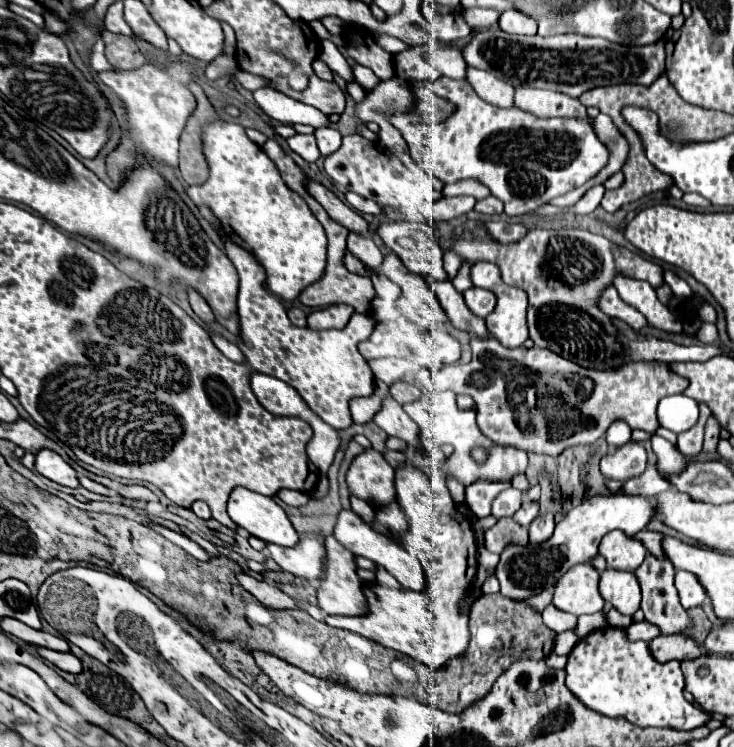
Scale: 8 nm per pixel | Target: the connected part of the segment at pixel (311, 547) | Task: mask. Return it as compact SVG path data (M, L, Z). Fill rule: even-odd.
M304 539L296 547L280 547L270 543L268 553L284 573L308 581L318 581L324 573L324 547L314 539Z

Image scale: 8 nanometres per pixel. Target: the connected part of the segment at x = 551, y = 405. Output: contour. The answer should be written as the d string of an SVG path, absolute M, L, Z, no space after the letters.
M470 339L472 361L468 365L448 365L434 377L434 387L450 389L456 395L470 395L476 403L476 415L480 431L498 445L512 445L522 451L560 455L574 445L590 445L604 437L614 421L626 421L632 429L654 433L658 429L656 407L666 395L682 393L688 387L688 379L672 373L664 363L628 363L612 371L586 371L578 365L562 365L562 369L534 369L534 349L508 349L496 339Z

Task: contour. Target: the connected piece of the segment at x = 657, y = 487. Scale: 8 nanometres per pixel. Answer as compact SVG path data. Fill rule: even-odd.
M650 465L640 477L630 479L624 483L626 495L640 495L640 497L656 497L658 493L664 493L670 489L670 483L658 473L656 465Z

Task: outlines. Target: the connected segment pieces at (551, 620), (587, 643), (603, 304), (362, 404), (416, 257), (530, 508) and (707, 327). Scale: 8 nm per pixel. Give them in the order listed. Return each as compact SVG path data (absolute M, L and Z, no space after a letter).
M548 605L548 607L544 609L542 617L544 617L544 623L546 623L552 631L556 631L556 633L576 629L576 621L578 621L578 617L574 617L574 615L568 615L568 613L556 611L554 605Z
M606 627L584 637L568 655L566 687L584 707L606 715L624 717L638 727L670 727L678 731L704 725L710 715L688 703L682 695L684 677L678 661L660 665L650 657L644 641L628 641L624 629Z
M610 285L602 291L600 299L598 299L598 307L608 315L608 317L616 317L616 319L622 319L626 321L632 329L640 331L642 327L646 327L646 317L636 311L634 307L630 307L628 303L624 303L618 295L618 291Z
M376 381L376 389L374 395L370 395L368 399L352 399L350 401L350 415L354 423L368 423L374 419L374 415L380 411L380 403L384 397L388 397L388 385L384 385L382 381Z
M390 221L382 223L376 229L378 237L390 247L406 269L418 275L430 275L436 281L448 279L442 261L442 249L438 237L428 223L408 223L408 221Z
M522 503L521 508L513 515L513 519L520 525L524 525L524 527L528 527L532 521L534 521L534 517L538 515L538 503Z
M702 322L696 338L704 344L712 344L718 340L718 330L715 324Z

